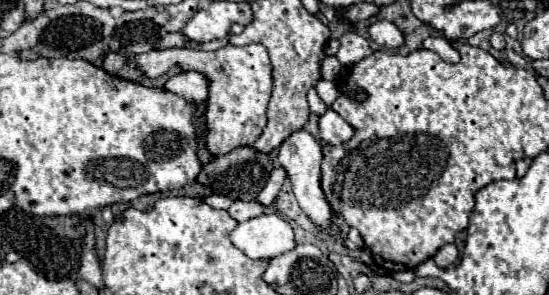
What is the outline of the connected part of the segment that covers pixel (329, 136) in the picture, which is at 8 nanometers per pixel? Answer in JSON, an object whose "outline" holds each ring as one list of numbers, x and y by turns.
{"outline":[[329,109,325,115,319,117,319,129,321,129,321,139,327,145,343,145,353,137,353,127,341,119,333,109]]}

